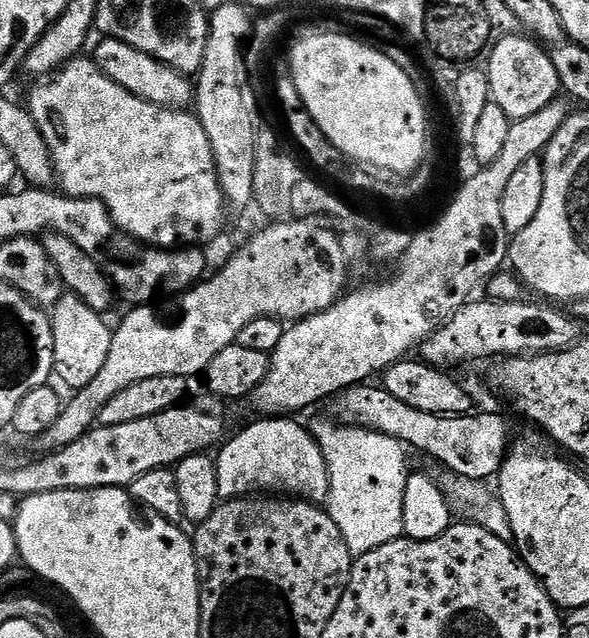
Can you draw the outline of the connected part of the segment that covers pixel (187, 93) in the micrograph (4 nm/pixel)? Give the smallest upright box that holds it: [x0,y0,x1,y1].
[91,38,195,110]

